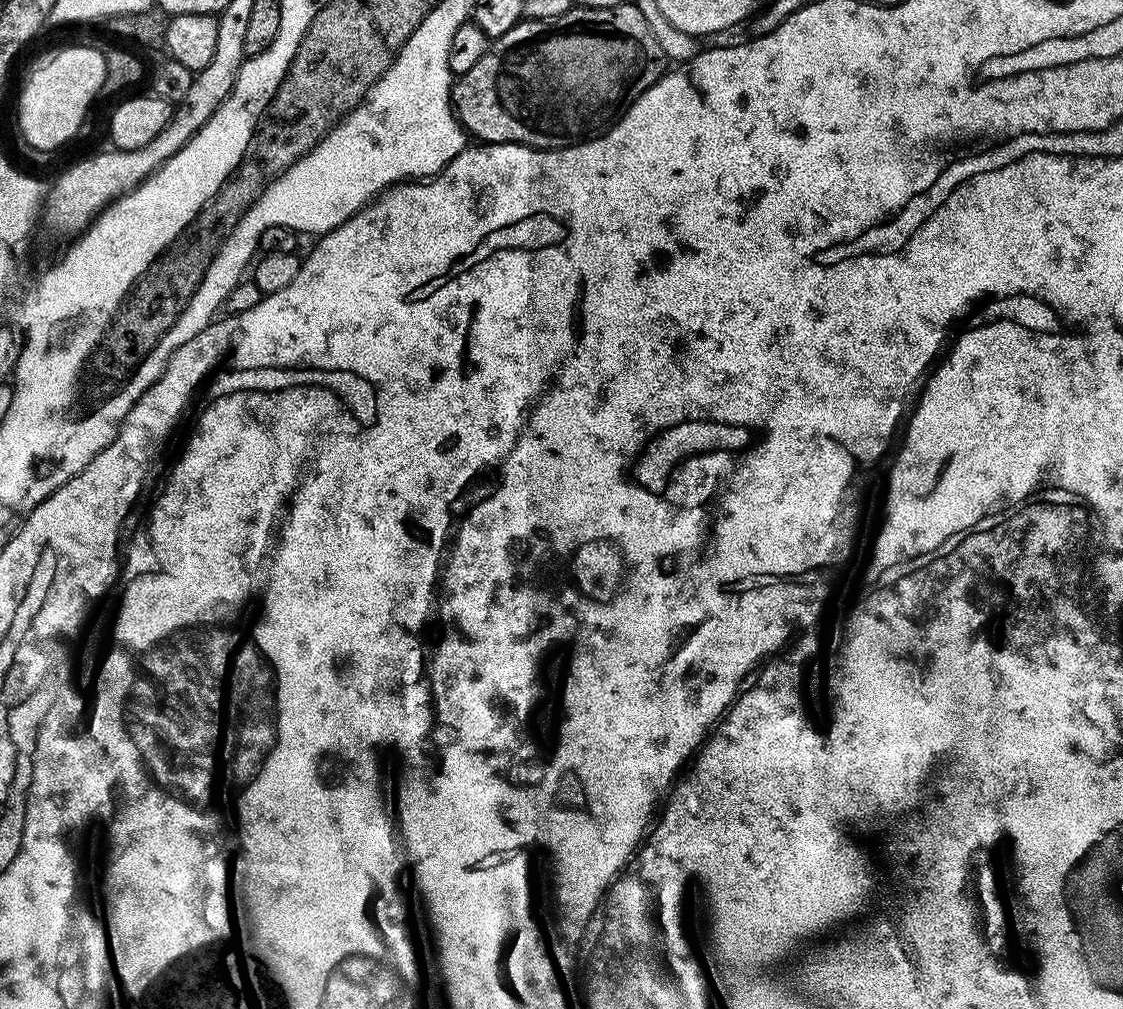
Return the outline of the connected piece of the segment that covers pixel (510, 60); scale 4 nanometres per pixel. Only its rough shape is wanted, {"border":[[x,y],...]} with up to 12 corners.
{"border":[[639,3],[522,18],[452,85],[469,137],[570,148],[664,75]]}

